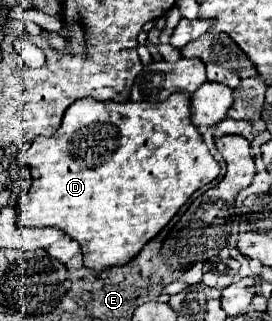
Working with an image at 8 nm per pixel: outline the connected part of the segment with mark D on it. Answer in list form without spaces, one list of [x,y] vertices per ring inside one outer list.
[[[181,92],[157,104],[77,100],[67,108],[61,128],[49,138],[35,138],[31,148],[17,156],[17,164],[19,168],[27,168],[33,178],[29,190],[17,202],[19,224],[23,228],[59,228],[79,242],[83,264],[93,270],[131,262],[169,224],[195,190],[219,176],[217,160],[203,144],[199,130],[191,124],[189,96]]]

